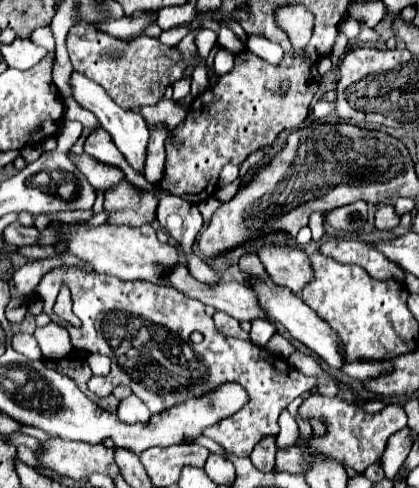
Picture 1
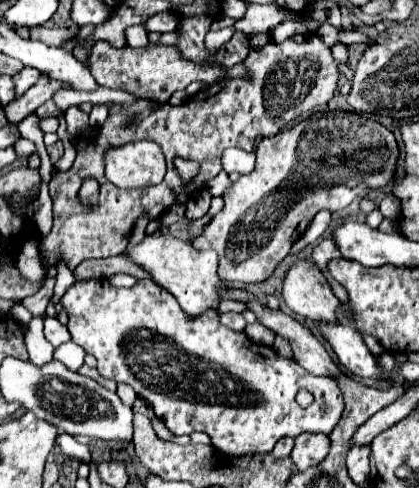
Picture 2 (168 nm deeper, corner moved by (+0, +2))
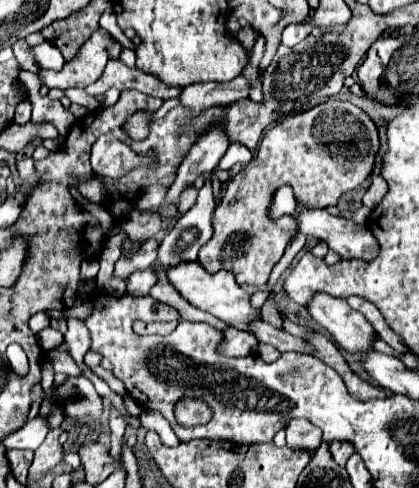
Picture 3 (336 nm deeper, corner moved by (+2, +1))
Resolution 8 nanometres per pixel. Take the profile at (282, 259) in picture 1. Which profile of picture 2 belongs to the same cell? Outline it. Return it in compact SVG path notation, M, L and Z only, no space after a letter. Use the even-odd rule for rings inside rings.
M312 259L296 261L290 267L290 271L286 275L286 281L284 281L282 297L294 313L298 313L298 315L302 315L302 317L306 317L314 323L338 323L336 313L338 313L338 307L340 307L340 299L332 293L332 287L328 285L322 271L318 269L318 265Z

